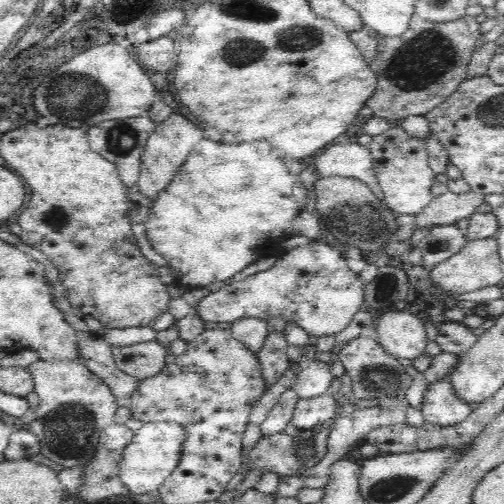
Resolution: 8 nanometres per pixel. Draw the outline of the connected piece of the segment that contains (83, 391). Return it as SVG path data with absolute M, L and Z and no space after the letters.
M82 358L67 363L66 361L36 361L26 367L34 379L39 403L36 409L36 419L30 423L29 429L40 438L41 454L65 468L83 467L94 460L100 433L107 426L114 424L114 414L119 407L112 389L96 376Z

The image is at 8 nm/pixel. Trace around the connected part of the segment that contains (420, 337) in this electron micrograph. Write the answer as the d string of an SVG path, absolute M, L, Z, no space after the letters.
M387 311L379 315L375 330L379 343L388 354L414 360L424 355L427 330L425 322L410 311Z

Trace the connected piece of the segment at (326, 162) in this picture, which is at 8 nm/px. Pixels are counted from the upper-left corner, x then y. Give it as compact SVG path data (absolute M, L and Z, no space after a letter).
M358 142L349 144L337 143L334 144L334 146L327 145L321 152L322 154L320 154L320 156L316 156L315 168L323 177L342 176L346 178L358 178L370 187L370 190L378 199L384 200L381 186L379 185L379 182L377 182L373 172L372 154L370 153L368 146L361 146Z

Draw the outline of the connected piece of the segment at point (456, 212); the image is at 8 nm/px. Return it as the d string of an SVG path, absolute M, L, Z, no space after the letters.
M472 190L456 194L448 191L433 197L429 205L416 217L417 228L434 225L454 225L462 218L469 218L480 204L484 204L484 195Z

